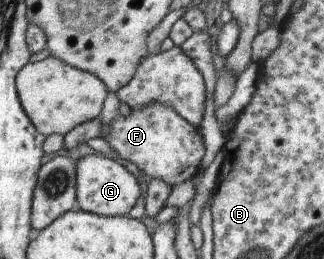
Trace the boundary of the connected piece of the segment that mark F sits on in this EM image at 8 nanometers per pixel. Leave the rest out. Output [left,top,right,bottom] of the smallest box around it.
[102,102,203,187]

